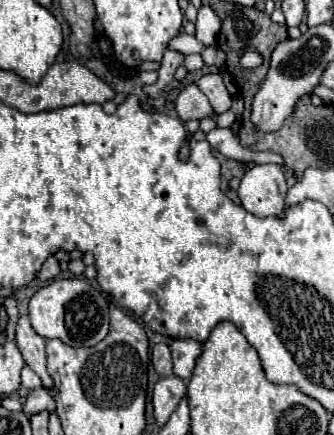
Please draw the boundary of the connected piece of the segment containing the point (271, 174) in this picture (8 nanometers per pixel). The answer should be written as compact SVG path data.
M254 165L250 167L238 187L240 203L256 217L282 215L286 179L278 165Z

